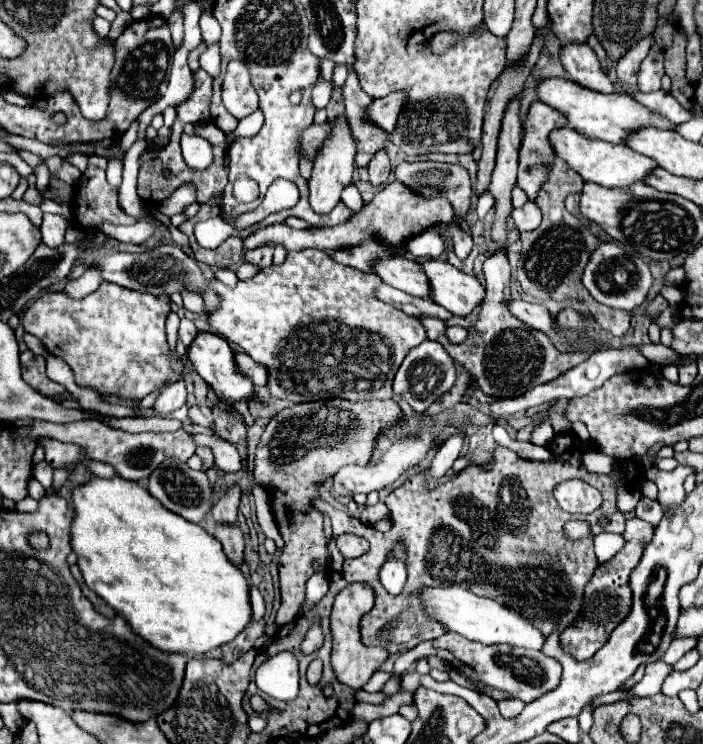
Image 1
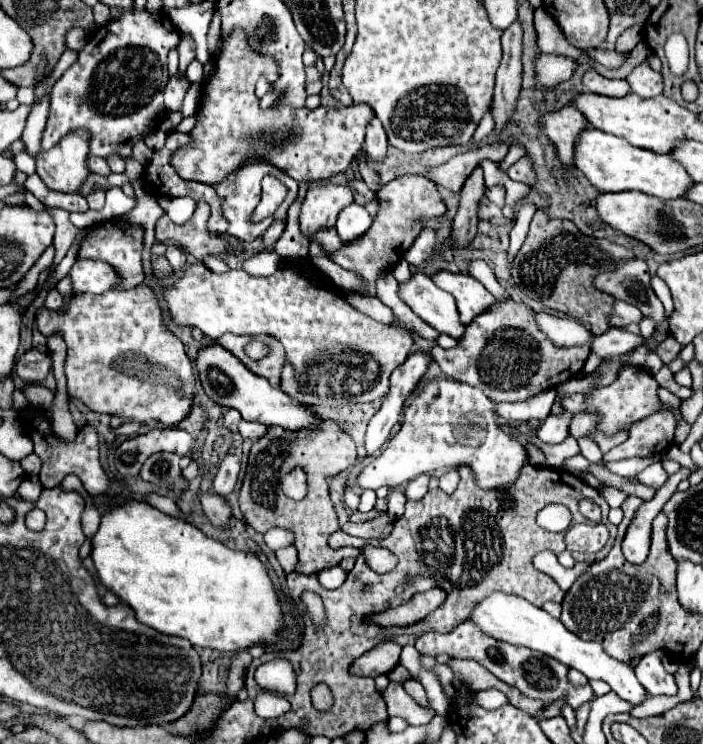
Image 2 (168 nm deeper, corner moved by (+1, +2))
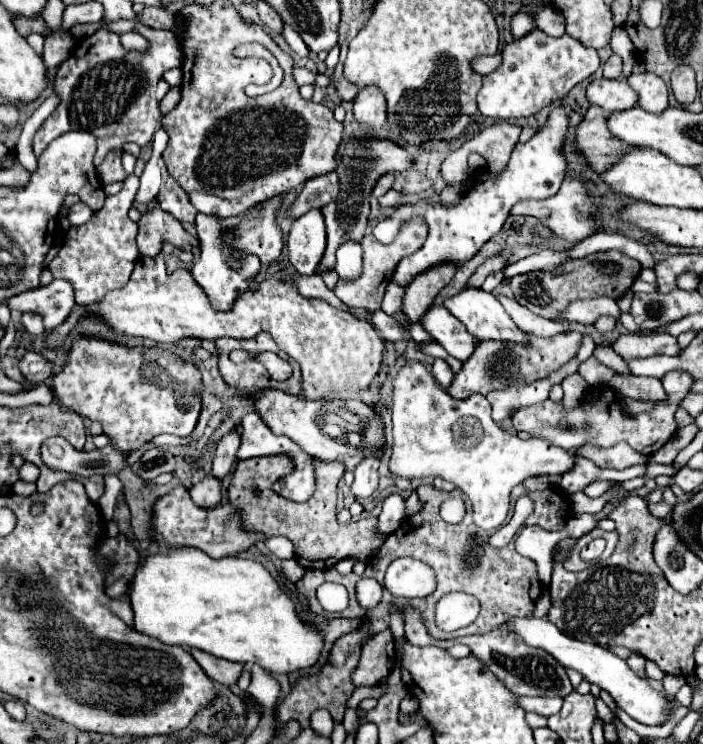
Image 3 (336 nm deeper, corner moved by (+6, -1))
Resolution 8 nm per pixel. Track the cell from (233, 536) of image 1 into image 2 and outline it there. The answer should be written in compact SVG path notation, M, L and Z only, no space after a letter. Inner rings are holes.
M205 492L201 494L201 506L207 514L207 518L211 520L213 526L223 528L227 524L227 520L231 518L231 508L227 504L227 500L223 496L215 496L215 492Z

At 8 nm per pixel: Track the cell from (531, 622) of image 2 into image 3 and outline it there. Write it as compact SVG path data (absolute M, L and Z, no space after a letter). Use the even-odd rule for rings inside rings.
M508 617L504 621L504 625L516 633L528 647L536 647L542 649L546 653L550 653L562 667L572 667L578 673L582 673L582 677L590 683L596 683L600 689L608 691L612 695L612 699L616 701L616 705L626 711L632 719L646 723L646 725L658 725L664 721L666 711L670 711L672 707L668 705L668 701L654 691L644 679L636 677L630 667L612 651L608 651L606 647L594 645L594 643L584 643L578 639L570 639L566 637L554 623L550 623L546 617L538 619L538 617Z

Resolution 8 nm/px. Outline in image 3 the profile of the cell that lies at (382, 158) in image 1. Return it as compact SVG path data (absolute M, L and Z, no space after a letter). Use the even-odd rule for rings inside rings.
M366 87L366 91L360 91L360 95L354 101L354 117L360 125L366 125L370 129L384 127L386 123L386 101L374 87Z

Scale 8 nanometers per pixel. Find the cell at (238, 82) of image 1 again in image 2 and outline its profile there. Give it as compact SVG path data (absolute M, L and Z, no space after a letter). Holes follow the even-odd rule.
M233 30L227 38L227 42L219 44L219 52L215 54L217 64L215 72L207 78L207 82L201 84L201 98L199 98L199 108L195 112L195 128L189 132L191 144L181 146L173 160L171 166L183 180L191 182L201 182L201 184L211 184L217 186L223 182L243 160L251 160L251 156L263 156L263 160L271 160L275 168L289 172L289 176L297 182L317 182L331 178L339 172L345 172L359 150L363 148L365 142L365 126L371 120L373 112L367 104L357 104L357 106L319 106L315 110L309 108L267 108L263 110L259 106L259 98L255 96L255 82L259 74L267 79L270 84L274 84L279 78L279 70L275 68L275 60L269 56L259 56L243 30Z

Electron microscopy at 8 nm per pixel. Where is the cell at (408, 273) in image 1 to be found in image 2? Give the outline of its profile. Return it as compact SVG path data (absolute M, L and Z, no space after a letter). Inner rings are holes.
M415 272L409 282L399 286L399 296L421 320L425 320L439 334L447 334L455 340L463 338L465 326L459 320L453 296L437 288L427 274Z

